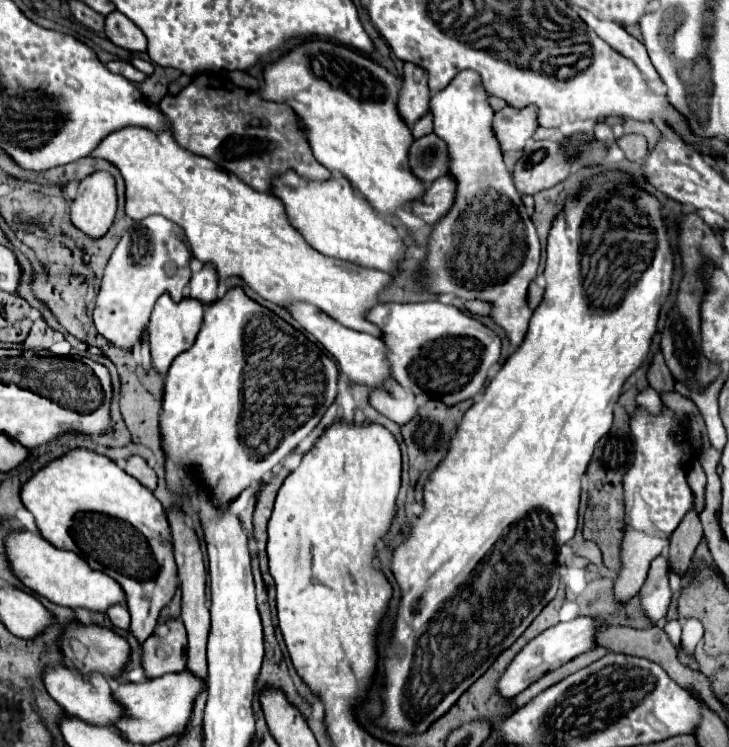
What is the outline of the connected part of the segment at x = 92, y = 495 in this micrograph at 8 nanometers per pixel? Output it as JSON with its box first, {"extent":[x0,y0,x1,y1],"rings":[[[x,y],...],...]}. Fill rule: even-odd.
{"extent":[20,448,178,644],"rings":[[[74,448],[28,478],[20,488],[20,500],[34,516],[42,538],[76,552],[92,570],[108,574],[122,586],[132,618],[128,632],[138,644],[144,644],[158,622],[160,610],[172,600],[178,580],[170,526],[154,494],[136,484],[108,456]],[[120,520],[132,528],[120,528]]]}

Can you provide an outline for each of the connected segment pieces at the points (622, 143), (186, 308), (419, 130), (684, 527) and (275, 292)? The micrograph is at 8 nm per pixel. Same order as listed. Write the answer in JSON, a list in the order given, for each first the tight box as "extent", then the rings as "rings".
[{"extent":[618,134,648,162],"rings":[[[626,134],[618,140],[618,146],[626,154],[626,158],[632,162],[640,162],[648,154],[648,144],[642,134]]]},{"extent":[148,296,204,376],"rings":[[[160,296],[160,300],[156,300],[156,306],[150,316],[150,326],[148,326],[148,334],[150,334],[148,342],[150,342],[150,352],[152,352],[152,364],[160,376],[168,372],[172,360],[178,354],[192,348],[198,336],[198,330],[202,326],[202,310],[204,306],[192,298],[186,298],[180,304],[174,304],[170,296]]]},{"extent":[412,112,432,138],"rings":[[[428,112],[426,116],[422,116],[414,126],[412,126],[412,136],[414,138],[422,138],[426,134],[432,134],[432,114]]]},{"extent":[668,508,702,576],"rings":[[[692,508],[688,518],[684,518],[684,522],[672,534],[672,540],[670,540],[668,558],[670,558],[670,570],[674,574],[684,576],[688,572],[690,562],[692,562],[692,554],[694,554],[700,540],[702,540],[702,524],[700,524],[698,514]]]},{"extent":[90,126,392,336],"rings":[[[124,126],[118,132],[108,134],[90,156],[108,160],[120,170],[126,186],[126,216],[130,216],[132,220],[142,220],[150,214],[162,214],[164,218],[176,222],[184,230],[194,258],[198,258],[202,264],[210,264],[216,270],[218,278],[238,276],[258,296],[274,304],[284,304],[284,300],[304,300],[316,304],[322,312],[350,330],[380,336],[380,330],[372,322],[364,320],[364,312],[378,304],[376,294],[380,294],[388,286],[388,282],[392,280],[390,274],[360,268],[356,264],[348,264],[346,260],[336,260],[320,252],[316,254],[316,250],[308,248],[308,244],[304,244],[304,238],[288,224],[286,212],[276,196],[250,188],[238,176],[220,168],[216,162],[182,148],[174,140],[174,134],[168,126],[164,126],[160,132],[152,132],[150,128]]]}]

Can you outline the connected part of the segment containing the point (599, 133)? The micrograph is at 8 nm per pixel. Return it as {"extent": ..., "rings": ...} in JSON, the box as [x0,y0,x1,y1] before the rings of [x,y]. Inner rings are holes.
{"extent":[594,120,614,144],"rings":[[[598,120],[596,124],[594,124],[594,136],[600,140],[600,142],[604,142],[604,144],[614,144],[614,134],[612,134],[612,128],[604,122],[604,120]]]}

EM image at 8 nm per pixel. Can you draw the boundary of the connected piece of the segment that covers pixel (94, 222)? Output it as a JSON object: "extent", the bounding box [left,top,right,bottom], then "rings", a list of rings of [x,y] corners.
{"extent":[72,172,116,240],"rings":[[[94,172],[78,186],[78,194],[72,202],[72,224],[92,240],[102,238],[112,226],[116,214],[116,186],[114,178],[106,172]]]}

